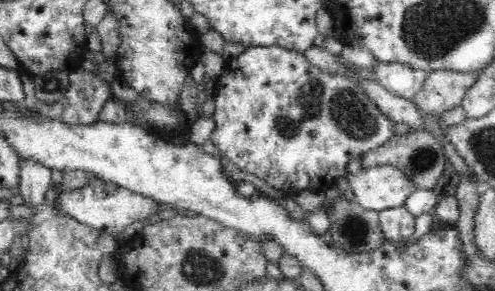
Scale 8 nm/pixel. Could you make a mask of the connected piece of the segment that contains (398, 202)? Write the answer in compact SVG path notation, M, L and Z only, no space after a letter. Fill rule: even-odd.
M396 165L362 169L355 175L349 173L347 183L361 207L378 213L405 206L406 200L417 189L414 177Z

